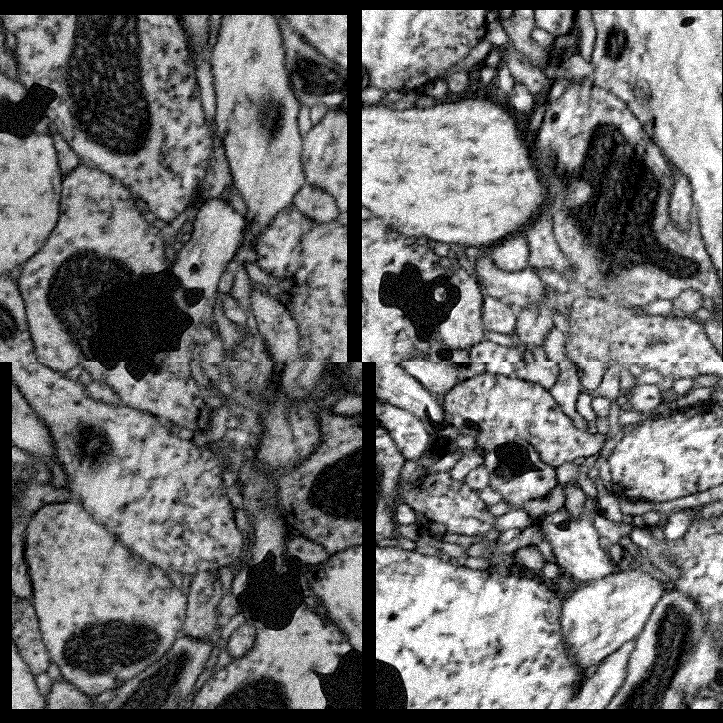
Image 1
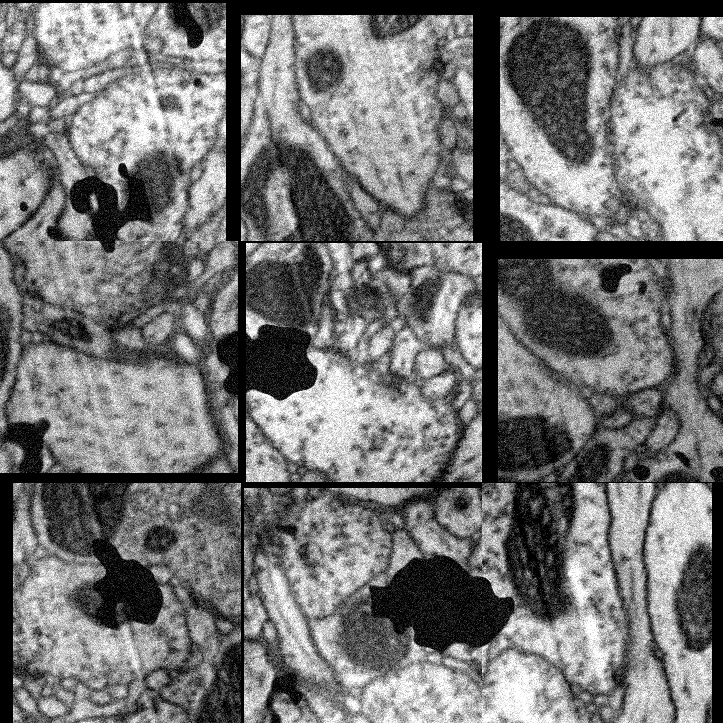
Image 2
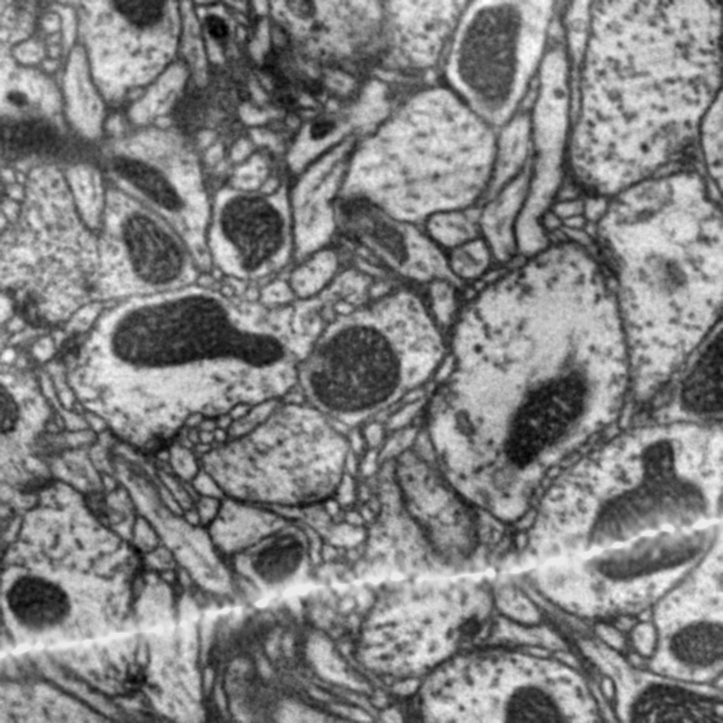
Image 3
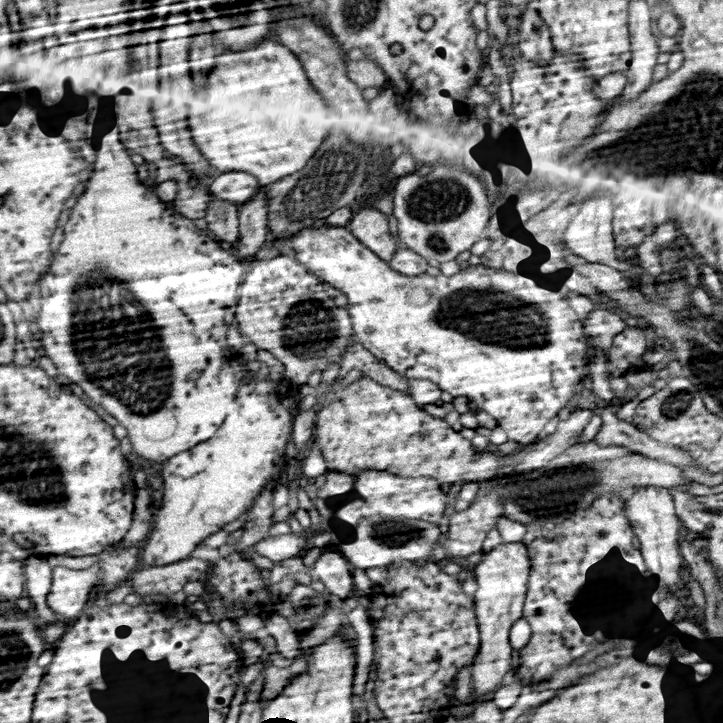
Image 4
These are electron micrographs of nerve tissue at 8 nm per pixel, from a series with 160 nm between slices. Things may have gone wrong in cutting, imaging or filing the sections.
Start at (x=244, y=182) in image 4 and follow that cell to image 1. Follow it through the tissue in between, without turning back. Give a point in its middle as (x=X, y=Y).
(x=318, y=207)

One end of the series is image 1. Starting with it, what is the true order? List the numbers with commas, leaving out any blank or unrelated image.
1, 2, 3, 4

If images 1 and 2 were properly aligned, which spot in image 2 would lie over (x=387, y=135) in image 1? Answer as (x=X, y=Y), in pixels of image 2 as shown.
(x=94, y=382)

